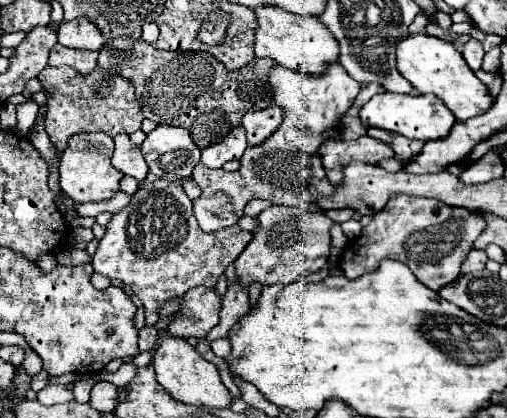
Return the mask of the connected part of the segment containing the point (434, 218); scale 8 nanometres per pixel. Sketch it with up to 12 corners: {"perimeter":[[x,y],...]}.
{"perimeter":[[391,196],[345,246],[347,278],[405,262],[437,292],[483,228],[477,212]]}

